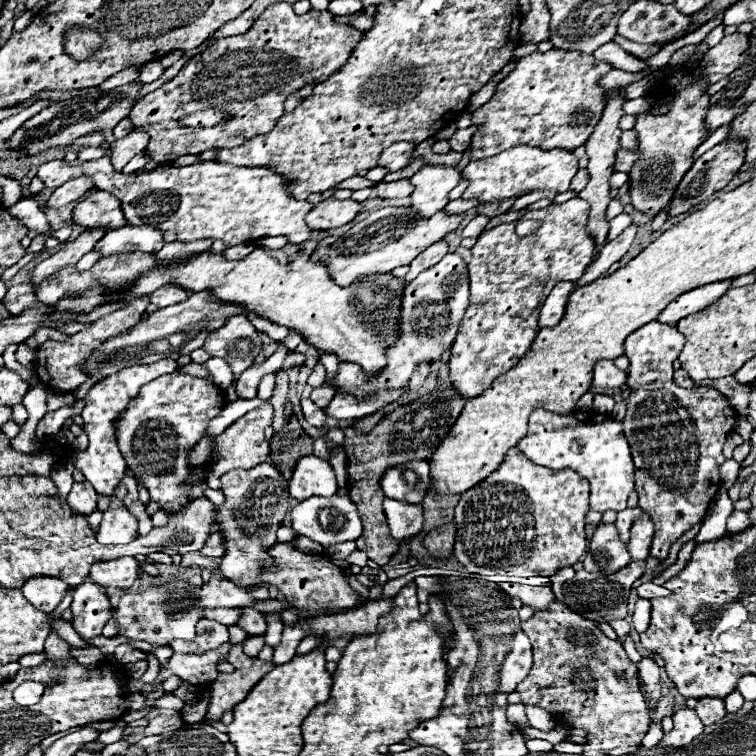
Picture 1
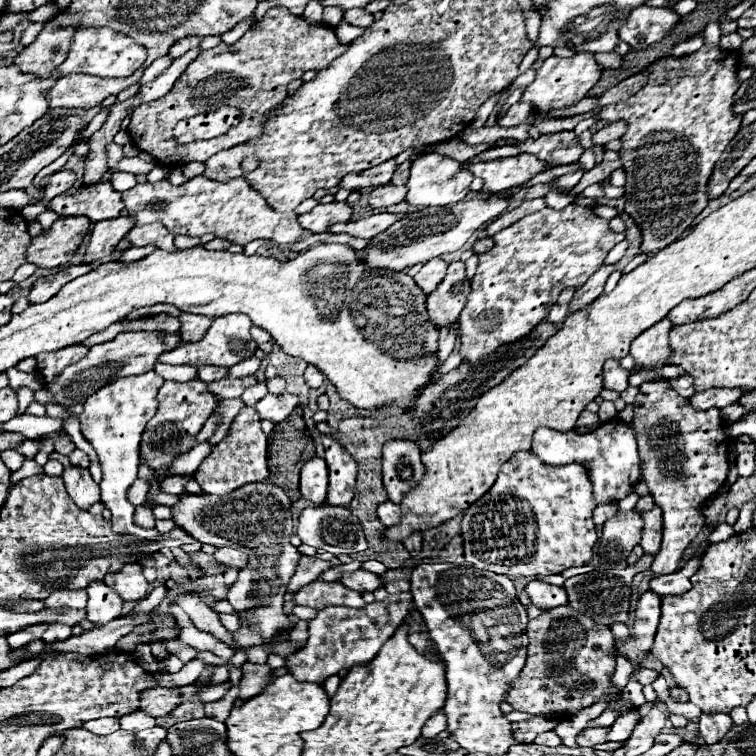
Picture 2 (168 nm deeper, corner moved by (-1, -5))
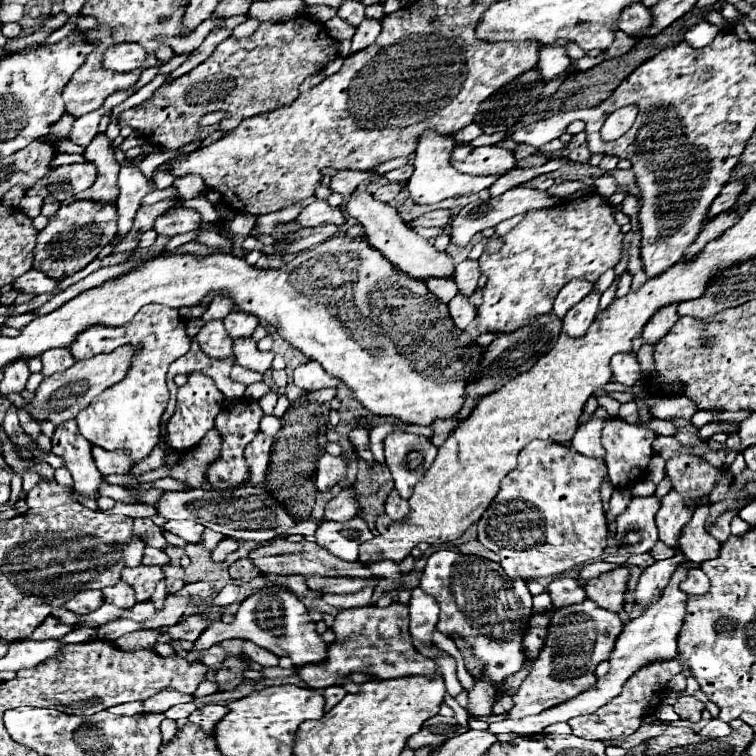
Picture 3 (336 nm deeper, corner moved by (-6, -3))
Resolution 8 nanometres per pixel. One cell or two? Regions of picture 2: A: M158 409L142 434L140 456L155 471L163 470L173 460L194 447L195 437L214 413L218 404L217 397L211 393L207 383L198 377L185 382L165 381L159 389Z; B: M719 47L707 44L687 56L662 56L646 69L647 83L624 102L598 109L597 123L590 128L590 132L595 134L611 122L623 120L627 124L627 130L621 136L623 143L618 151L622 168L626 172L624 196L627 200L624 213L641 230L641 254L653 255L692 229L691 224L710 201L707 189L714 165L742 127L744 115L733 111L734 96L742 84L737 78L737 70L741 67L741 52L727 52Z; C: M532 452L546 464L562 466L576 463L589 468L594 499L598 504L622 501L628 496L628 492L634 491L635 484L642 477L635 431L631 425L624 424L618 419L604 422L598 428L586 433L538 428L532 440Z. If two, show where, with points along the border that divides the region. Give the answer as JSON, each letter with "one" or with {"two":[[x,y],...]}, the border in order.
{"A":"one","B":"one","C":"one"}

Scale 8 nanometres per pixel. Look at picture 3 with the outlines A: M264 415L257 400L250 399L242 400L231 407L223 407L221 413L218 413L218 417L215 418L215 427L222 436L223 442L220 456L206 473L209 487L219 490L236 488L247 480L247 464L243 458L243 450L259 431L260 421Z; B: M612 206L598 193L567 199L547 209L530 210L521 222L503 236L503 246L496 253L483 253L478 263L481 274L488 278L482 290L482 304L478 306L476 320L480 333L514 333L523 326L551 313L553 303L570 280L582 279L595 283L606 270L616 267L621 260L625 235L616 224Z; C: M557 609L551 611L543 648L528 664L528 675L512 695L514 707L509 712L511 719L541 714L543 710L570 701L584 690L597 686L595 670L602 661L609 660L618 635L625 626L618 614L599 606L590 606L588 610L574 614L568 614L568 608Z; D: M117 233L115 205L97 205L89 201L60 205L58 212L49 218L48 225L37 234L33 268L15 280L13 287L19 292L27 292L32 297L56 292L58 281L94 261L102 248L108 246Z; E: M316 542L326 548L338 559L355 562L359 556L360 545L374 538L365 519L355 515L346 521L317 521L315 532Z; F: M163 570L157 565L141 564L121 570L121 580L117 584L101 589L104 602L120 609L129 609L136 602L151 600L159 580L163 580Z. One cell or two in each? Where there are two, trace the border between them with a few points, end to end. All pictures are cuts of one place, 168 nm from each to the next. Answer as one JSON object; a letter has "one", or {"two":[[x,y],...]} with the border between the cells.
{"A":"one","B":"one","C":"one","D":{"two":[[33,267],[45,273],[57,281]]},"E":"one","F":{"two":[[121,579],[132,588],[137,601]]}}

